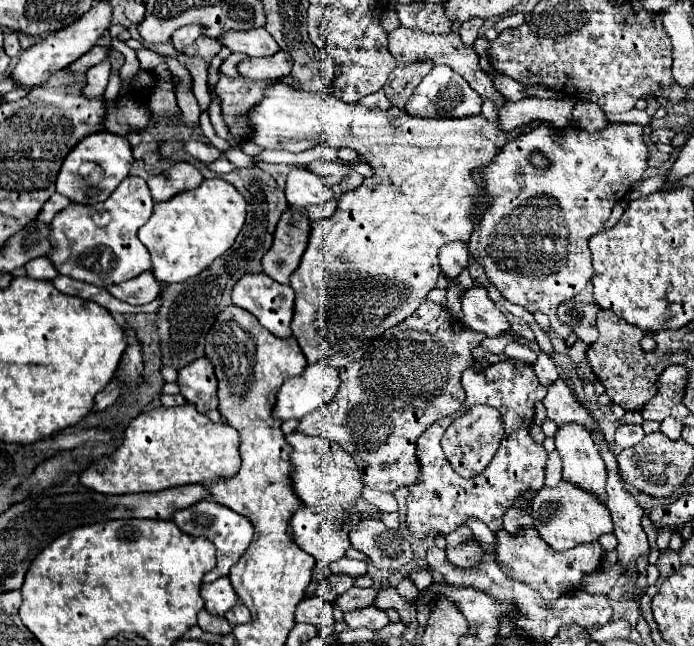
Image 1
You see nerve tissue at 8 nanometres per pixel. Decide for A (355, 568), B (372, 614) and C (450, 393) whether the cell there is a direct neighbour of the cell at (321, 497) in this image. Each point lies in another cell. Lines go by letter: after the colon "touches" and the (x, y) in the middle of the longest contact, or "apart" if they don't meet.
A: touches (332, 562)
B: apart
C: touches (355, 464)

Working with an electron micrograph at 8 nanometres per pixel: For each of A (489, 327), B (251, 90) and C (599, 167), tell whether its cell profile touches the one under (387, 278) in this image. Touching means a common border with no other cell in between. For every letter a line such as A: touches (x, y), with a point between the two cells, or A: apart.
A: apart
B: touches (261, 99)
C: touches (484, 212)

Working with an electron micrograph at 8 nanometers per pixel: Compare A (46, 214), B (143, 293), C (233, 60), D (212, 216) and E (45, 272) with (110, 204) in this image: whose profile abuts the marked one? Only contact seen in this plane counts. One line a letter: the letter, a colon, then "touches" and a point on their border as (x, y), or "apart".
A: touches (57, 212)
B: touches (129, 279)
C: apart
D: touches (142, 242)
E: touches (52, 264)

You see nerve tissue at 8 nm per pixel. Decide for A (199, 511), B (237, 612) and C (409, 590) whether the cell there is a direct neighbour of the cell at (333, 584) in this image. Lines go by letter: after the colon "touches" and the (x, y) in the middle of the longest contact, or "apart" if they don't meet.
A: apart
B: apart
C: apart

